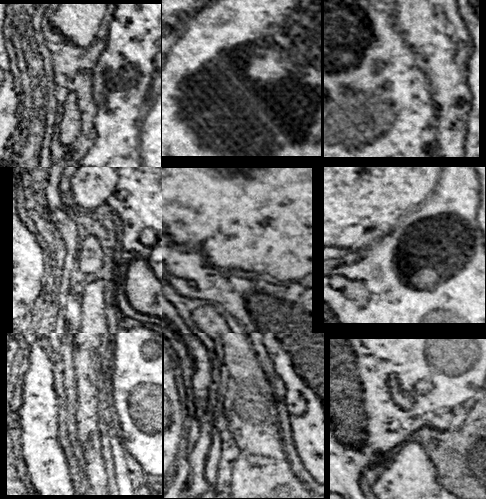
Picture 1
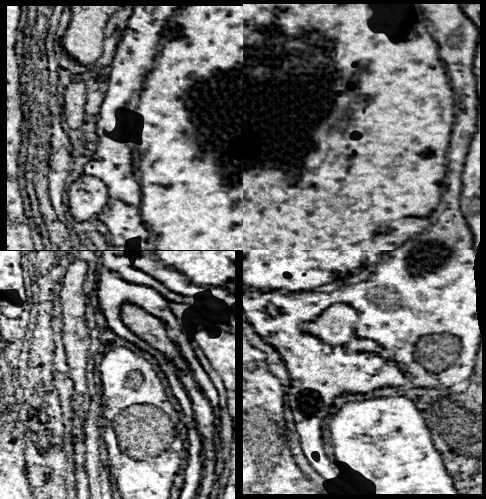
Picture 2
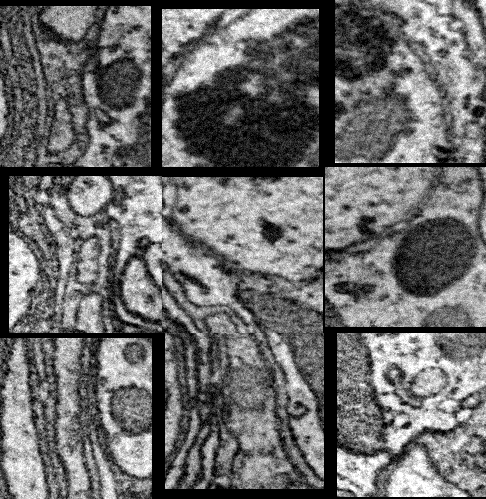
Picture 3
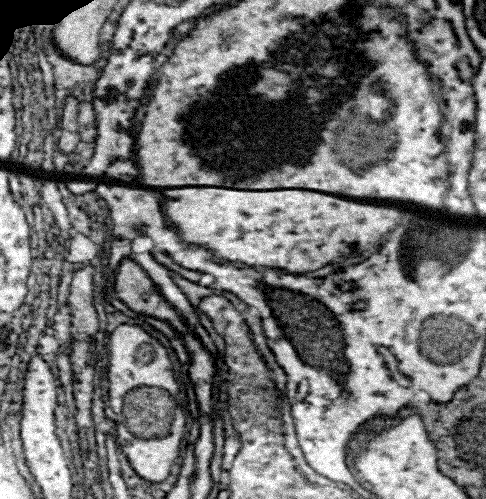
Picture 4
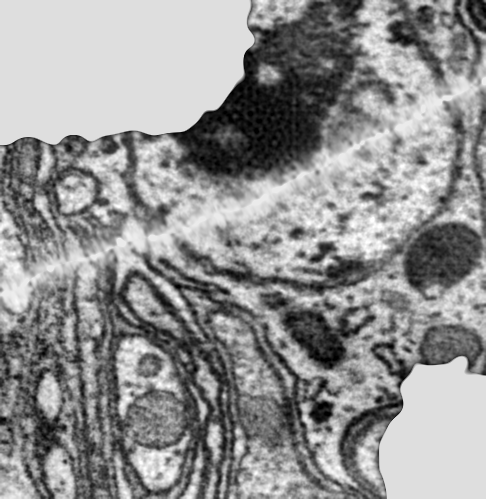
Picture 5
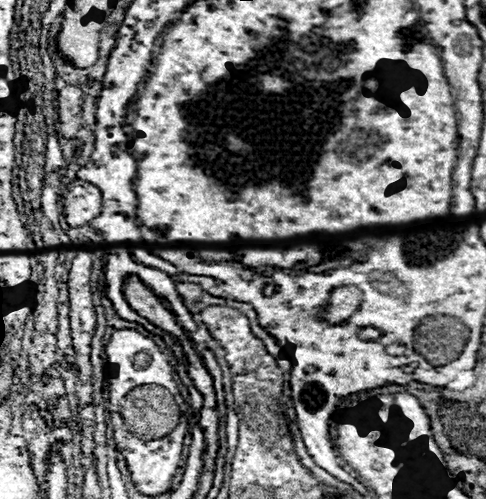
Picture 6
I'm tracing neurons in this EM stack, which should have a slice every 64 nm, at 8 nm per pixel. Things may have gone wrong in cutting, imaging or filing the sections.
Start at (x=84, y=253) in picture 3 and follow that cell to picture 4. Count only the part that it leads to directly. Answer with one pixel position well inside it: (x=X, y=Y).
(x=81, y=249)

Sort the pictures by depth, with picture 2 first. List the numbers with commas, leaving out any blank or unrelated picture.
2, 6, 5, 4, 1, 3

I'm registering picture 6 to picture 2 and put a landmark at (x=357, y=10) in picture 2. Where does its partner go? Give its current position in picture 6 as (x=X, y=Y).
(x=364, y=17)

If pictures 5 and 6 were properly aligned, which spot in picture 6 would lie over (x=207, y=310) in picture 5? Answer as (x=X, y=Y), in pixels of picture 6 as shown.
(x=199, y=298)

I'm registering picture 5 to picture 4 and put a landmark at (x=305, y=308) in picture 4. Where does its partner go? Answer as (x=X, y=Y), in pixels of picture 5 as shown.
(x=310, y=317)

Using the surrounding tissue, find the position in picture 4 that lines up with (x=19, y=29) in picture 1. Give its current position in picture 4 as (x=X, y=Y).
(x=19, y=42)

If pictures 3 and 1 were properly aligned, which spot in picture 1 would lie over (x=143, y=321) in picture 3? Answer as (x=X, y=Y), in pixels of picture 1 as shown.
(x=146, y=312)

